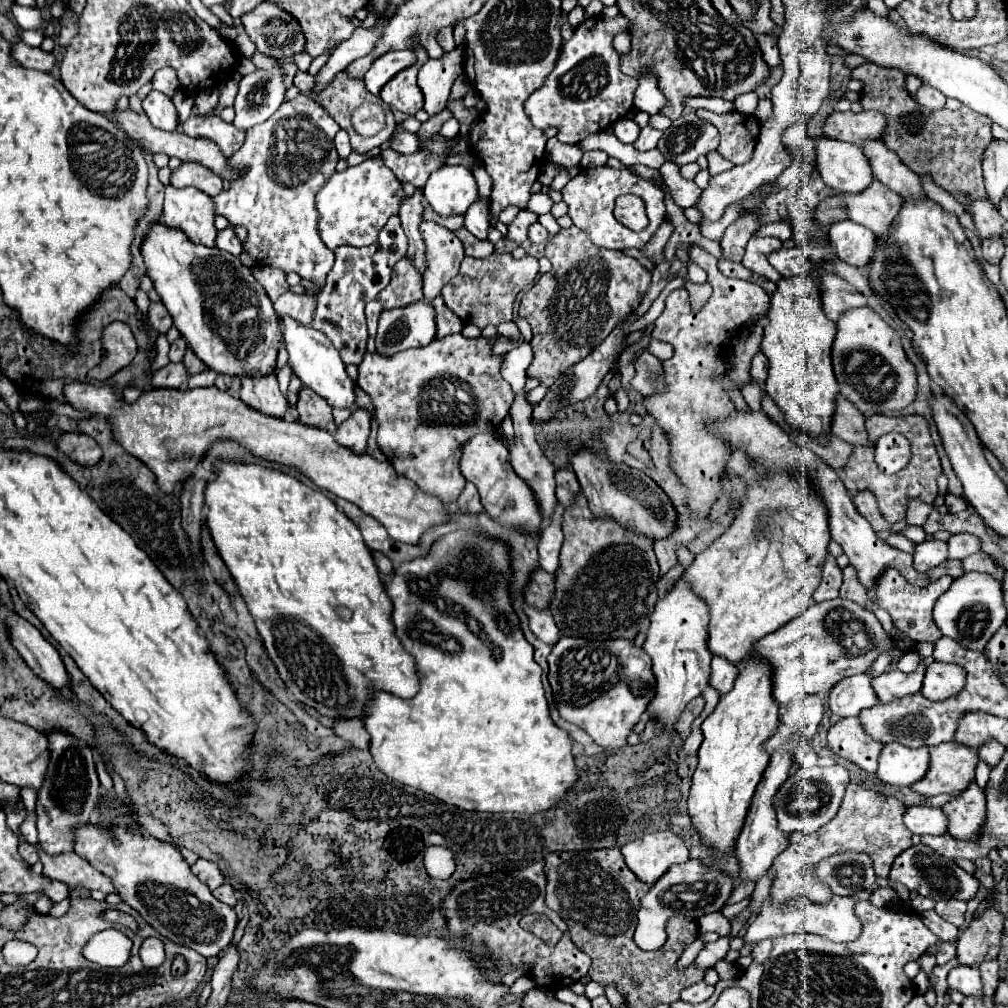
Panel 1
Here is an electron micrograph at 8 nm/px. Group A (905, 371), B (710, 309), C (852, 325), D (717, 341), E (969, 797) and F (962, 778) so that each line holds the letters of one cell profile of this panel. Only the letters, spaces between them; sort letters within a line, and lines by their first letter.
A C
B D
E
F

